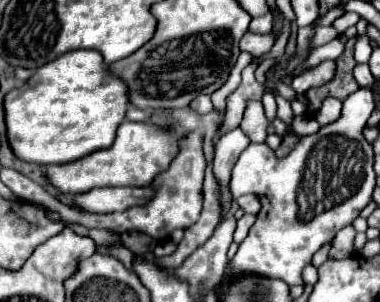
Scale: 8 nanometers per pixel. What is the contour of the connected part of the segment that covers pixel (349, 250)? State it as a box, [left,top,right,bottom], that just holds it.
[330,225,356,259]

